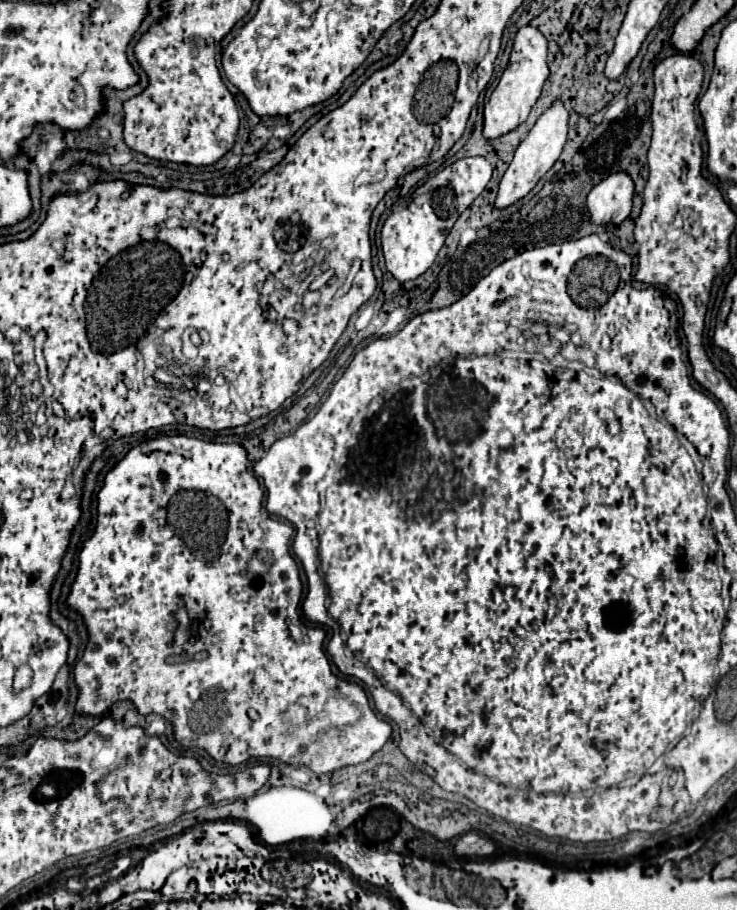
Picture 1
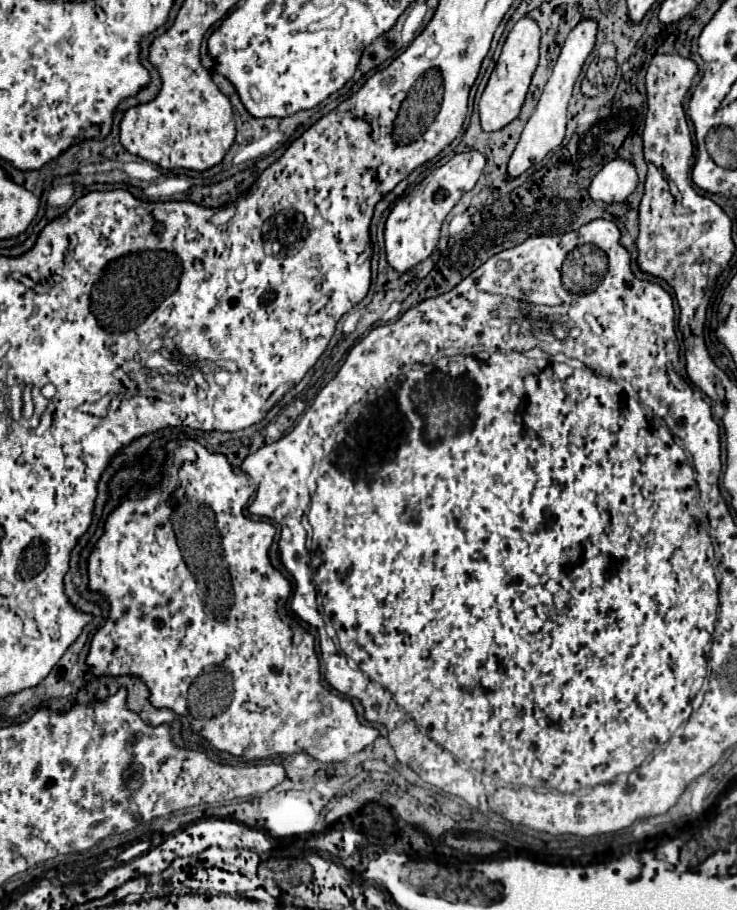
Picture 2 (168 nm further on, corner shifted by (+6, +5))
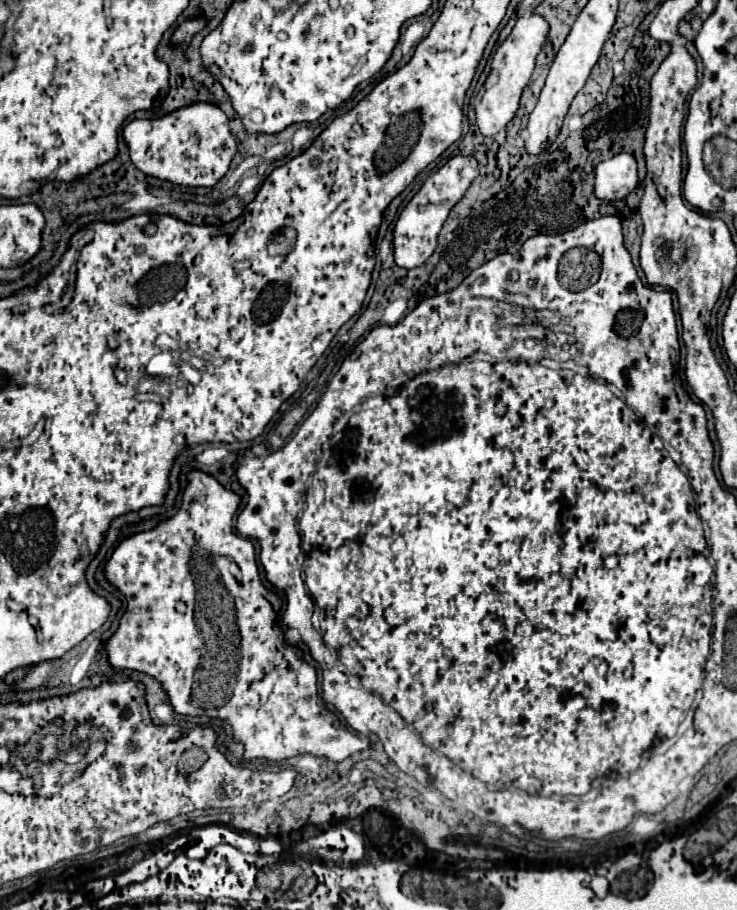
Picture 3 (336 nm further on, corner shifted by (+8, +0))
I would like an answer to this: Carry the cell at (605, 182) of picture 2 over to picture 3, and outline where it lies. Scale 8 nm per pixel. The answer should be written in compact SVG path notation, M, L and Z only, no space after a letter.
M620 152L596 166L596 196L600 200L622 200L638 184L638 168L632 154Z

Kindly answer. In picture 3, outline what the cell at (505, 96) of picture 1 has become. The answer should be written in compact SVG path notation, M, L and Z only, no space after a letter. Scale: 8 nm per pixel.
M526 12L524 16L520 16L516 20L516 26L512 28L510 36L498 46L498 50L492 58L492 70L490 70L484 86L480 88L480 92L476 94L476 100L474 100L476 122L478 122L478 128L484 136L498 134L516 114L522 90L532 76L534 60L536 60L538 52L542 50L542 44L548 36L548 30L550 30L550 26L548 26L544 16L534 14L534 12Z

